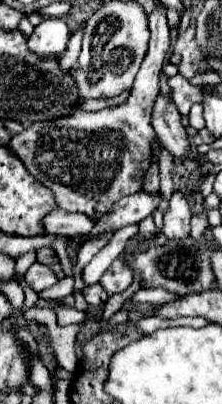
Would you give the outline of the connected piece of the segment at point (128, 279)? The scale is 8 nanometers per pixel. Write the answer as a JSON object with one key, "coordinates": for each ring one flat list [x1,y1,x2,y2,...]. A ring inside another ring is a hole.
{"coordinates":[[116,259,100,281,100,285,106,289,108,295,122,293,130,283,132,283,132,269,122,259]]}

